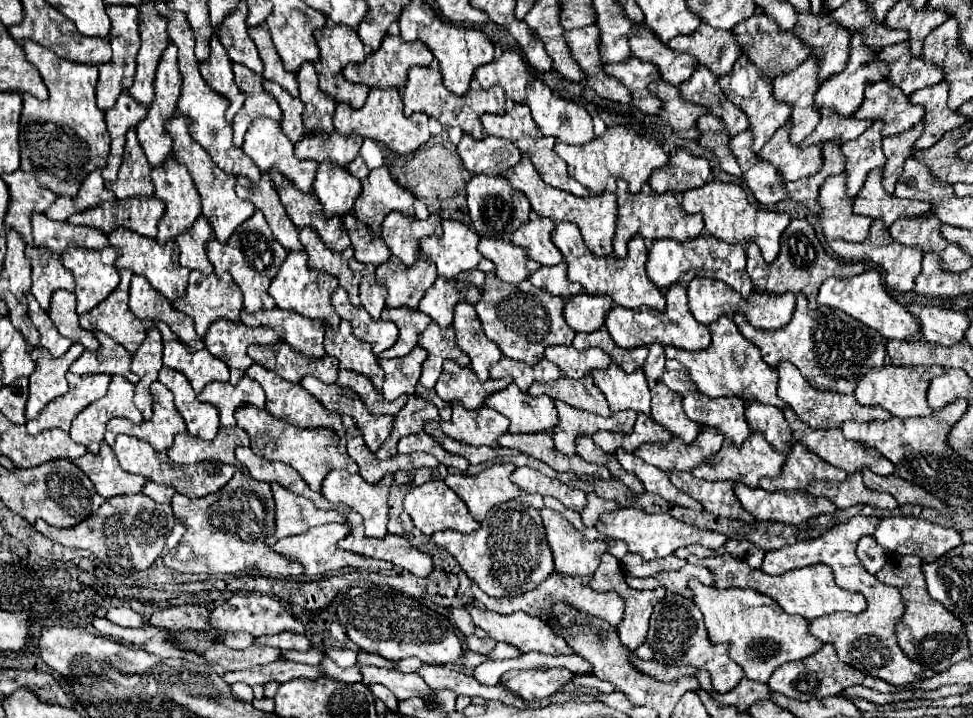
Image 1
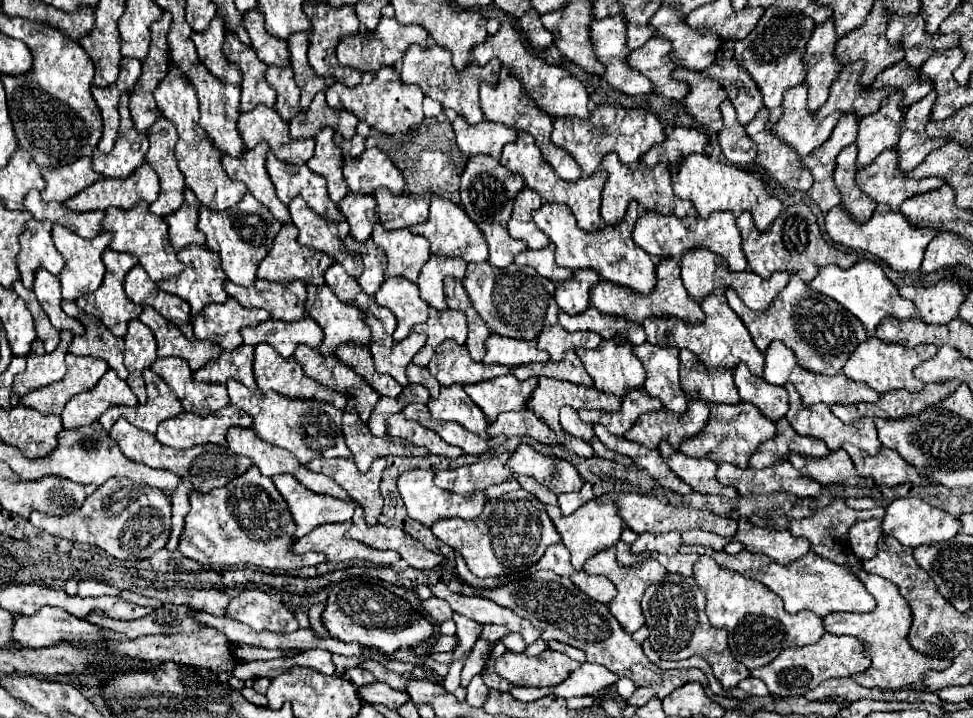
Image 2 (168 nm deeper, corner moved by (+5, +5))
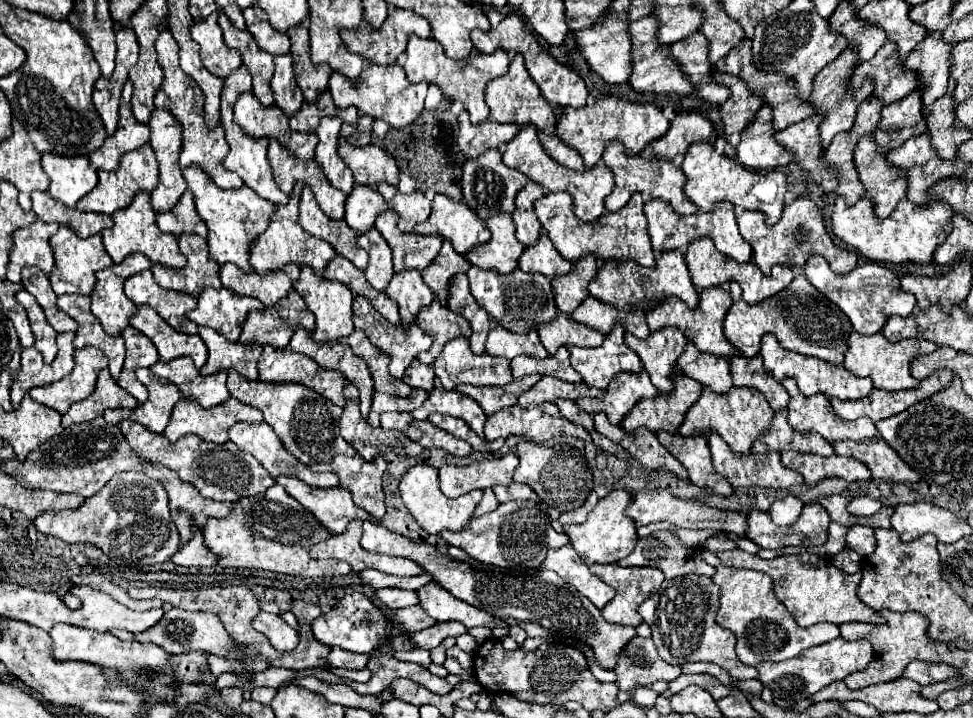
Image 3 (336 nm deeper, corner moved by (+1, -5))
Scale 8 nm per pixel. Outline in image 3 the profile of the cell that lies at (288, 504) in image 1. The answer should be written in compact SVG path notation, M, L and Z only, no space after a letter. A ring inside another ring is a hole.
M280 476L278 484L296 498L308 512L322 522L330 534L342 534L350 520L370 520L372 516L352 502L352 494L338 486L330 490L316 490L294 476Z

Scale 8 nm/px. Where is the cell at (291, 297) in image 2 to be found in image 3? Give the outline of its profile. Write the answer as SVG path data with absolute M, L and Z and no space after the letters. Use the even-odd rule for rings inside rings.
M232 264L220 270L220 280L226 290L240 294L240 296L252 296L260 300L266 308L286 298L288 292L294 290L296 278L298 278L296 266L286 266L284 270L272 272L268 276L260 276L256 272L244 274L238 266L232 266Z

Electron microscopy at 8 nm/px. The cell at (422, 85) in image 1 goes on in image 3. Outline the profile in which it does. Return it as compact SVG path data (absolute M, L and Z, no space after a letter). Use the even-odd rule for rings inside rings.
M412 34L412 38L408 40L408 48L406 48L406 76L410 82L428 82L428 84L436 84L444 98L448 98L450 102L462 102L464 108L470 114L470 122L472 124L480 124L488 118L488 104L484 102L484 88L486 82L498 76L504 76L508 72L508 54L504 50L496 50L490 56L468 56L468 60L450 60L444 54L444 48L440 46L440 42L436 42L434 38L418 38Z

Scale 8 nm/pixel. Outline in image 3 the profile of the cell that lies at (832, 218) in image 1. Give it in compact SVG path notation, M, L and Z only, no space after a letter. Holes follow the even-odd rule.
M864 136L854 150L854 164L858 170L858 180L866 188L866 198L872 200L876 218L886 218L896 204L904 198L906 180L904 174L888 166L884 154L878 152L874 136Z

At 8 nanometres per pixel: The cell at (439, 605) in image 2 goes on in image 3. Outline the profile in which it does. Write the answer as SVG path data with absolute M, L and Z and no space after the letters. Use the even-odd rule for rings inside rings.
M410 606L410 608L396 610L394 622L398 622L408 632L418 632L418 630L424 630L424 628L436 624L436 620L428 618L428 614L424 614L424 610L420 606Z

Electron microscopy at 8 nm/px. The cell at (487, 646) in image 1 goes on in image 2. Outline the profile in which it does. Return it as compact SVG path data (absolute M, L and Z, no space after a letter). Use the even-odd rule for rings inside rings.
M492 624L492 626L484 626L482 638L488 640L488 642L496 642L496 640L504 638L508 632L510 632L510 630L508 630L506 626L494 626L494 624Z

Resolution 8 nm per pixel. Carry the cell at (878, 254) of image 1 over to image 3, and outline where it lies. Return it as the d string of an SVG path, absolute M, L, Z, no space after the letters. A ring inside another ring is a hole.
M836 198L832 212L832 232L842 242L856 248L870 260L888 264L904 264L904 262L926 264L932 260L936 248L944 242L944 238L952 232L952 208L942 202L930 206L918 206L908 200L900 200L896 210L888 218L878 220L874 218L872 202L868 198L860 198L854 206L848 208L842 198Z

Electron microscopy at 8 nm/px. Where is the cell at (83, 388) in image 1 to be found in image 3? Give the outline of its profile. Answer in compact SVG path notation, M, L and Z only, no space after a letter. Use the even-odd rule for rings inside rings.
M82 348L74 350L74 370L70 376L62 378L56 384L32 388L28 394L38 402L44 404L60 414L64 414L70 404L80 402L92 394L96 388L98 372L108 366L108 358L96 348Z

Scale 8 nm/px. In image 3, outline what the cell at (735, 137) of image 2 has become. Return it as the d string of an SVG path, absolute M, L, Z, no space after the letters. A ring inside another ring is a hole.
M762 106L746 126L742 142L736 146L736 158L750 170L772 170L790 162L790 154L774 140L770 106Z

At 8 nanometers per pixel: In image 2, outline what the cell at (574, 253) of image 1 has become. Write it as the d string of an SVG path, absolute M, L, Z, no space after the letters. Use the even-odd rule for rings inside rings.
M632 200L628 204L626 216L624 220L620 220L618 224L610 226L602 226L594 232L586 232L580 230L572 210L566 204L542 204L538 210L532 212L532 218L536 222L536 226L550 238L550 242L554 242L556 246L556 262L562 264L564 268L572 268L572 270L582 270L582 268L592 268L596 270L604 280L612 280L614 284L620 286L628 286L634 292L640 294L648 294L654 288L654 260L642 252L634 240L632 240L632 228L638 220L638 202Z

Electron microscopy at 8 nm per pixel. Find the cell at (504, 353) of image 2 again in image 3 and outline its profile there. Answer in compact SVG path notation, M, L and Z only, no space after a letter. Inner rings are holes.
M492 326L488 340L486 340L486 352L490 356L502 356L502 358L516 358L516 356L532 356L532 358L546 358L548 352L540 344L538 332L532 330L526 336L514 334L504 330L502 326Z

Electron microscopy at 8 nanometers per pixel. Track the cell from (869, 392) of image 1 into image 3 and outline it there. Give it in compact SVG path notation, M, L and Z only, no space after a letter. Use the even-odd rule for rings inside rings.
M858 332L852 334L850 338L850 348L846 352L846 358L844 358L844 368L848 372L852 372L854 376L858 378L872 378L874 386L880 388L880 390L910 390L910 388L916 388L918 386L918 380L912 378L910 374L910 366L912 366L912 360L918 358L918 356L926 356L926 354L932 354L938 346L934 342L928 342L928 340L902 340L902 342L888 342L882 334L874 334L874 336L862 336Z

